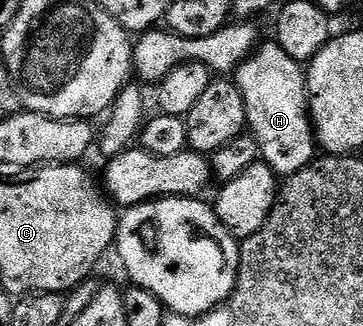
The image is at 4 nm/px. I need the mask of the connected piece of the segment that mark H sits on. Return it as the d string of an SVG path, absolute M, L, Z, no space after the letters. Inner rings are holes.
M263 42L245 63L235 69L233 79L241 90L241 98L245 98L247 128L257 142L262 163L268 164L276 176L286 178L297 174L306 164L316 159L317 141L315 130L311 126L311 113L307 107L307 74L300 61L289 58L289 54L285 54L279 44Z

